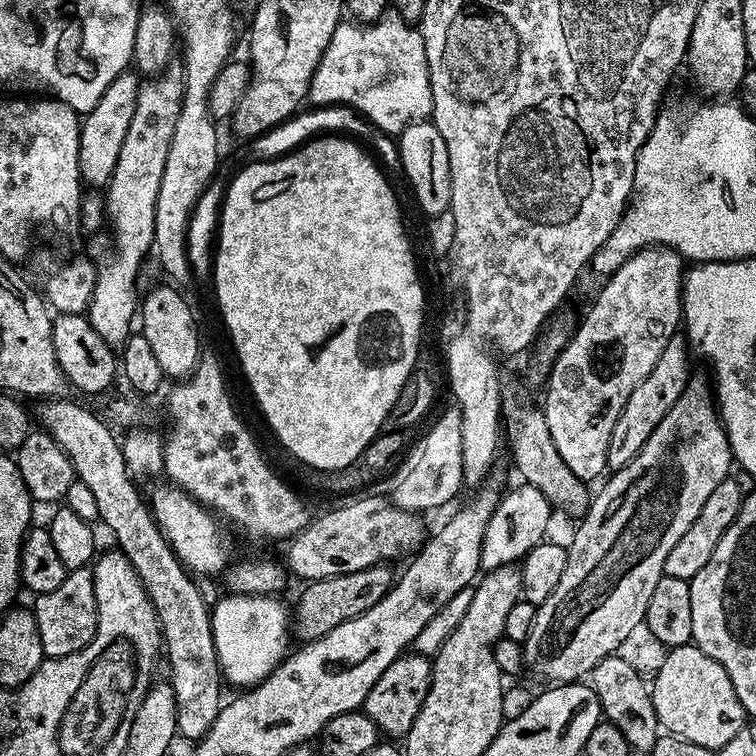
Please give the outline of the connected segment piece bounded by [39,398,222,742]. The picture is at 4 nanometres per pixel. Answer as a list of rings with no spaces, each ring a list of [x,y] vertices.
[[[48,398],[41,403],[44,405],[40,408],[39,427],[49,432],[62,450],[66,450],[76,478],[86,482],[98,502],[99,523],[112,531],[115,547],[132,563],[144,583],[160,620],[162,648],[166,656],[168,652],[166,676],[174,690],[176,731],[189,742],[197,742],[210,730],[222,707],[222,677],[214,646],[210,605],[202,600],[197,581],[168,545],[168,539],[156,525],[145,497],[144,500],[140,497],[137,481],[127,470],[118,436],[116,438],[90,409],[64,399]]]

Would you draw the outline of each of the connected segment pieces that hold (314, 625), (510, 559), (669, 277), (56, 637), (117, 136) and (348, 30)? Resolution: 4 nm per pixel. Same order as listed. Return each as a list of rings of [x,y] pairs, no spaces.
[[[387,563],[375,564],[374,566],[370,566],[364,570],[354,570],[354,574],[334,574],[333,576],[327,576],[326,578],[322,578],[321,580],[313,580],[311,582],[305,583],[304,593],[301,594],[300,597],[296,600],[296,608],[294,604],[294,611],[290,616],[290,628],[294,633],[295,639],[296,636],[300,639],[300,642],[307,642],[309,640],[317,640],[318,638],[322,638],[326,634],[330,634],[330,630],[334,630],[334,626],[342,626],[342,622],[350,622],[350,618],[358,618],[358,614],[366,614],[366,610],[370,610],[370,606],[374,606],[378,601],[380,601],[383,596],[385,596],[393,586],[394,583],[394,572],[391,572],[389,565]]]
[[[520,482],[517,485],[517,488],[510,489],[505,496],[503,493],[497,499],[494,514],[490,516],[490,522],[486,522],[486,534],[482,538],[481,569],[515,565],[530,550],[534,550],[534,546],[543,544],[549,535],[548,523],[554,517],[554,509],[546,494],[542,494],[542,490],[532,484]]]
[[[653,246],[635,252],[613,276],[603,281],[604,289],[589,306],[584,321],[574,328],[568,343],[550,365],[548,393],[542,401],[546,426],[550,426],[550,438],[554,438],[558,454],[562,454],[562,462],[582,481],[599,481],[605,475],[606,446],[610,446],[610,433],[614,431],[614,422],[618,422],[618,414],[622,414],[622,406],[626,406],[626,398],[630,398],[630,390],[654,370],[658,354],[666,350],[666,342],[681,327],[680,294],[684,290],[685,271],[686,261],[674,248]]]
[[[91,567],[71,569],[58,590],[36,596],[34,602],[31,610],[38,622],[38,638],[42,638],[45,657],[69,656],[96,639],[98,610]]]
[[[135,71],[118,74],[106,88],[94,110],[88,112],[81,121],[79,138],[79,170],[85,181],[96,184],[105,174],[110,174],[117,165],[118,153],[122,150],[122,141],[129,129],[130,121],[137,106],[137,92],[142,83]]]
[[[381,18],[375,22],[341,22],[330,38],[308,87],[308,100],[316,106],[347,105],[365,121],[387,134],[399,134],[406,126],[426,120],[432,114],[430,70],[426,46],[419,27],[399,18]]]

